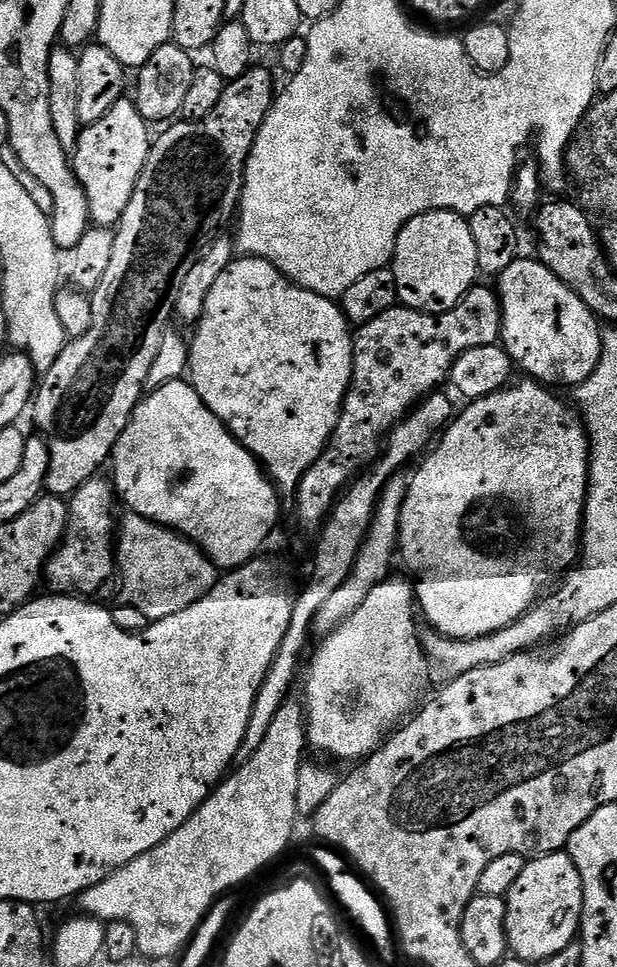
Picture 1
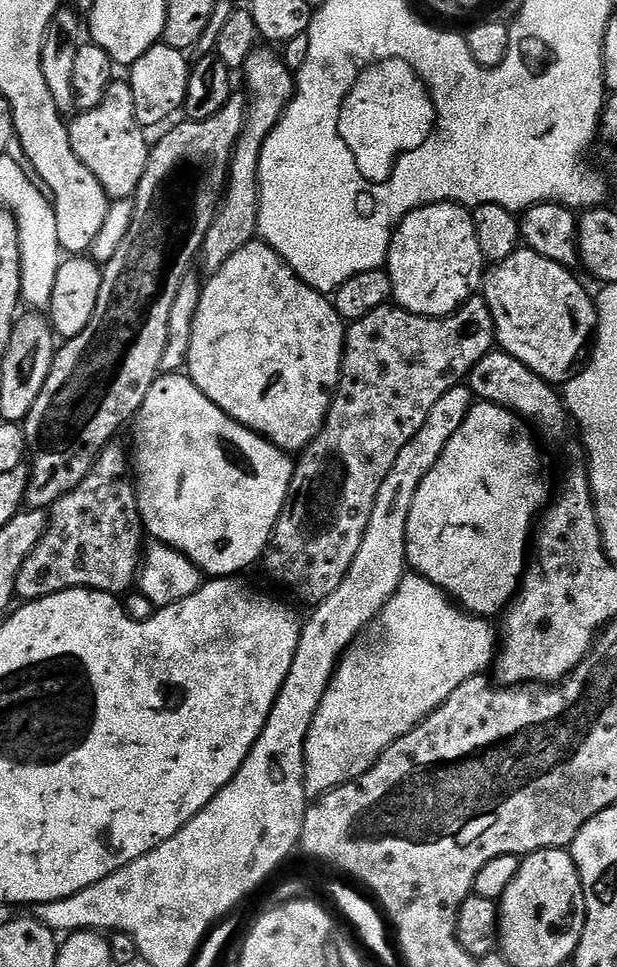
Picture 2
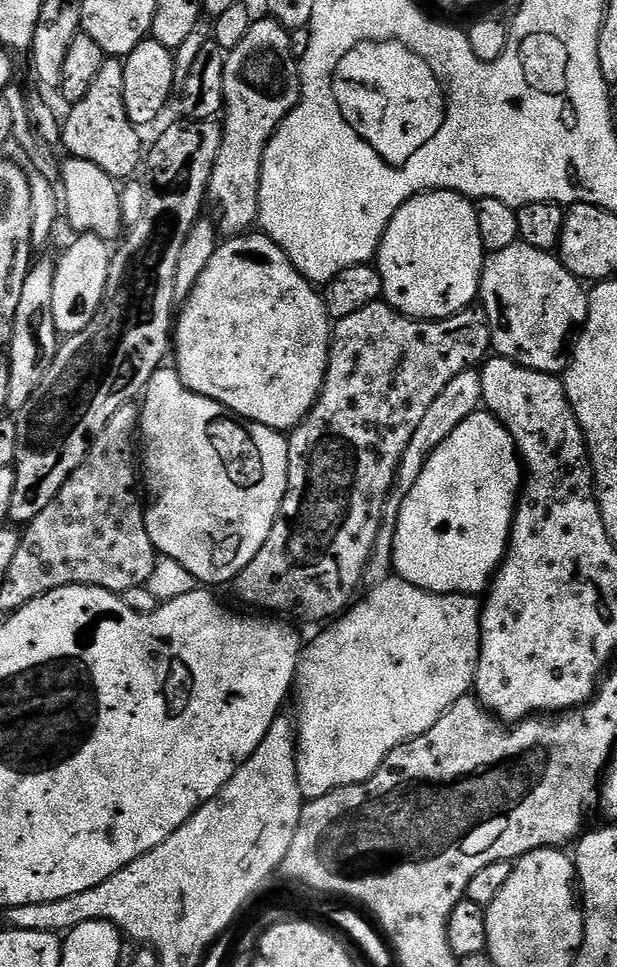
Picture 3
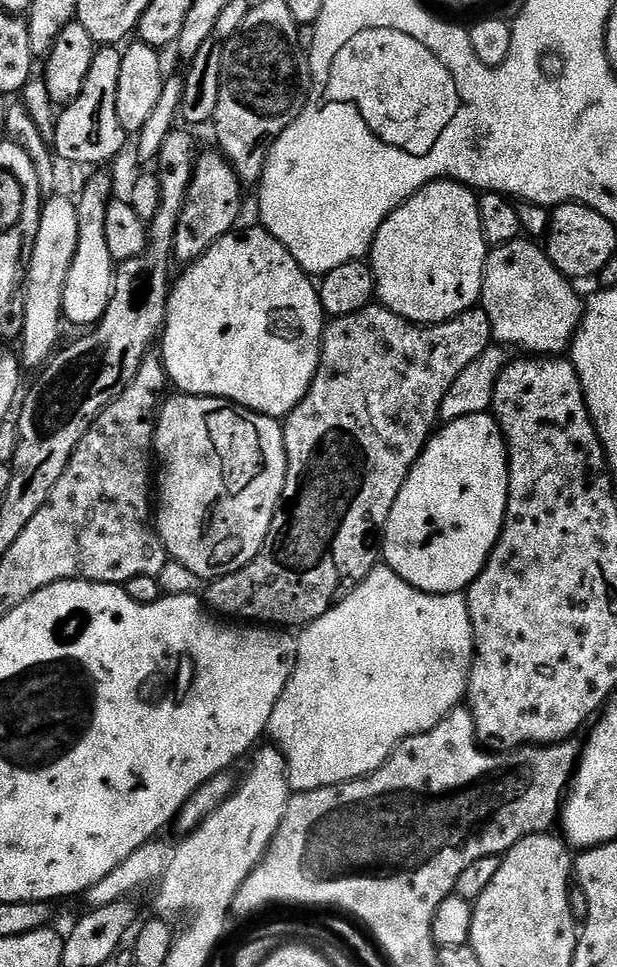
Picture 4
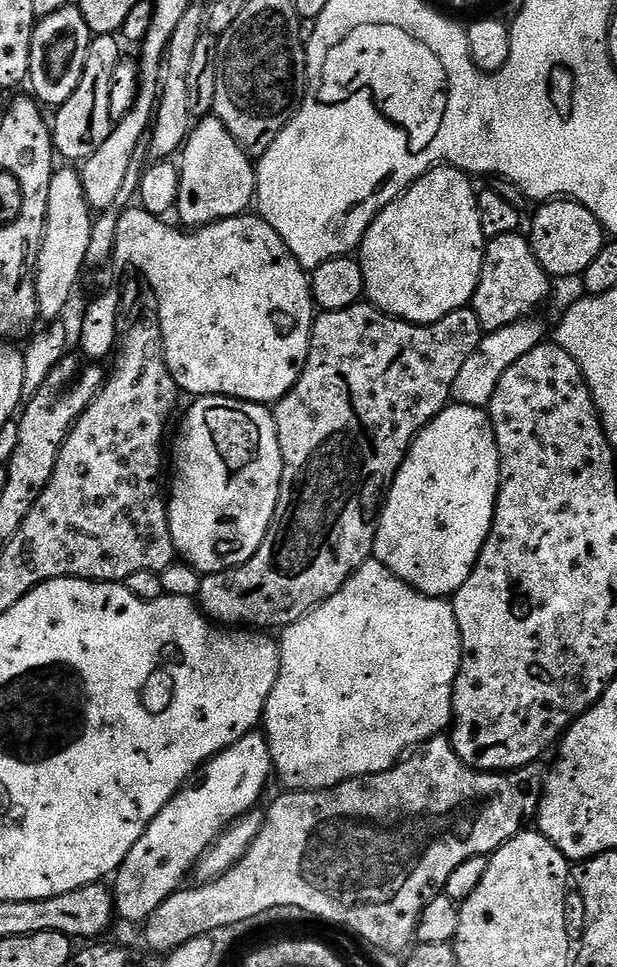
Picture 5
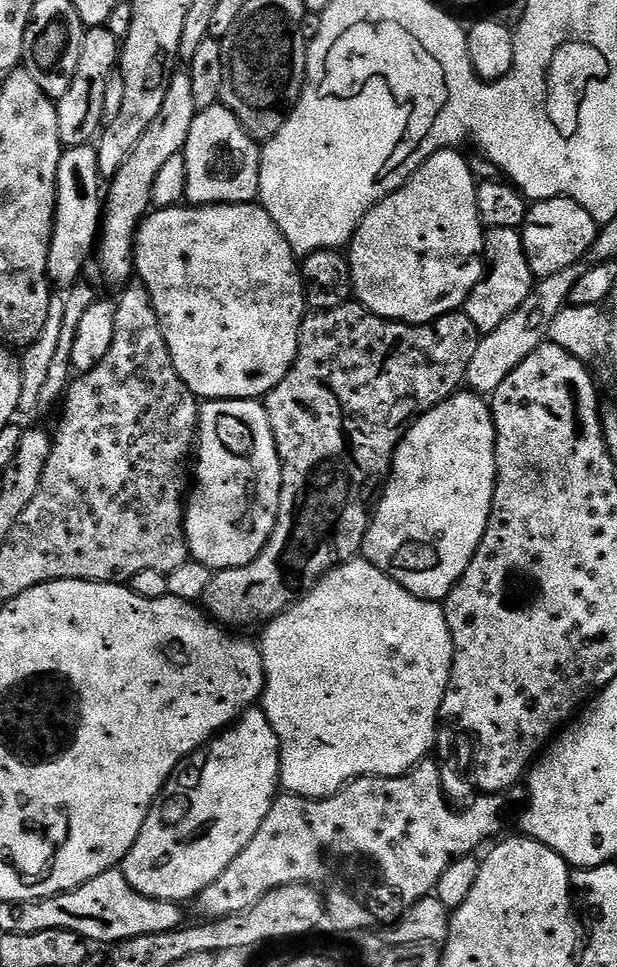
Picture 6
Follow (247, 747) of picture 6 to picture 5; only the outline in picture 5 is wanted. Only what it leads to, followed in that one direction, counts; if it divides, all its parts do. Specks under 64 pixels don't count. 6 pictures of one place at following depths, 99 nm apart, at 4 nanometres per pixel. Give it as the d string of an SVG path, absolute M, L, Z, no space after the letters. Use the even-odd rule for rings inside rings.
M260 730L238 738L234 746L222 750L215 758L209 760L202 769L202 775L195 781L197 784L185 786L173 796L172 801L156 815L154 822L146 826L142 838L134 842L134 850L130 850L122 866L115 872L110 884L115 915L119 919L121 916L122 919L129 920L136 926L143 925L144 921L150 918L150 914L154 914L154 910L158 910L158 906L166 902L166 898L180 891L182 885L187 881L184 879L187 878L188 871L191 868L193 871L199 865L200 859L216 843L217 838L225 830L231 828L241 816L247 816L257 807L256 803L259 802L260 795L263 794L264 787L268 784L268 779L273 779L273 776L274 769L268 738Z

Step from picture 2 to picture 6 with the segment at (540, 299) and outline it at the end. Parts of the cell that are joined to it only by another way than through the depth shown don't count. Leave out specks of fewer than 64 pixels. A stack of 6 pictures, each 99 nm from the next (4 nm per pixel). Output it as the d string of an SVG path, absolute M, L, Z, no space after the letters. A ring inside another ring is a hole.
M488 228L484 233L484 262L484 276L476 283L462 309L482 334L493 332L495 328L502 326L502 322L506 322L506 318L510 318L510 314L514 314L514 310L518 310L518 306L526 302L534 283L517 229Z

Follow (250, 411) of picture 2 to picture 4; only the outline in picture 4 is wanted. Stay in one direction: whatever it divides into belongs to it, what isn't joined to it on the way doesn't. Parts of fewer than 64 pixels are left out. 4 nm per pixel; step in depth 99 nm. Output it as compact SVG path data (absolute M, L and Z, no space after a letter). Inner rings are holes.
M262 226L255 227L248 228L245 232L233 230L218 238L205 253L183 269L184 273L177 280L175 277L168 294L168 309L162 339L158 344L158 355L164 362L164 369L168 371L169 381L175 387L177 384L180 387L177 389L185 396L217 396L220 400L238 404L241 408L248 408L263 416L287 418L294 406L298 406L298 402L306 398L314 382L314 374L320 365L320 341L324 339L326 313L320 305L320 294L313 277L304 272L298 262L294 262L290 250L286 250L286 246L278 242L278 238L274 238Z

